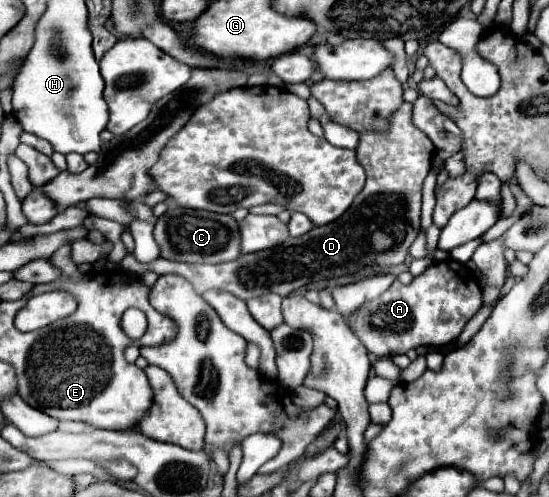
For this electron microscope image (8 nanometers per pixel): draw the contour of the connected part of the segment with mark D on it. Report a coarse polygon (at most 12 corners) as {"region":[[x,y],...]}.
{"region":[[412,104],[360,132],[366,186],[342,218],[270,250],[178,274],[198,294],[286,298],[402,264],[420,234],[434,144]]}

